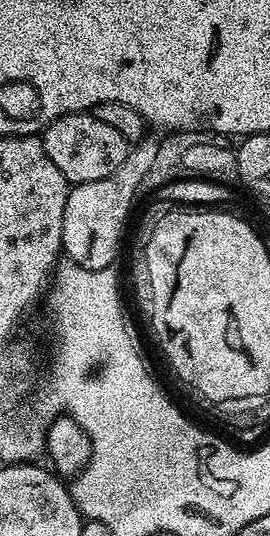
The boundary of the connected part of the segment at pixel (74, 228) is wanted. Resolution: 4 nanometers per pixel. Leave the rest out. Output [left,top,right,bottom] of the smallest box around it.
[61,139,157,271]

